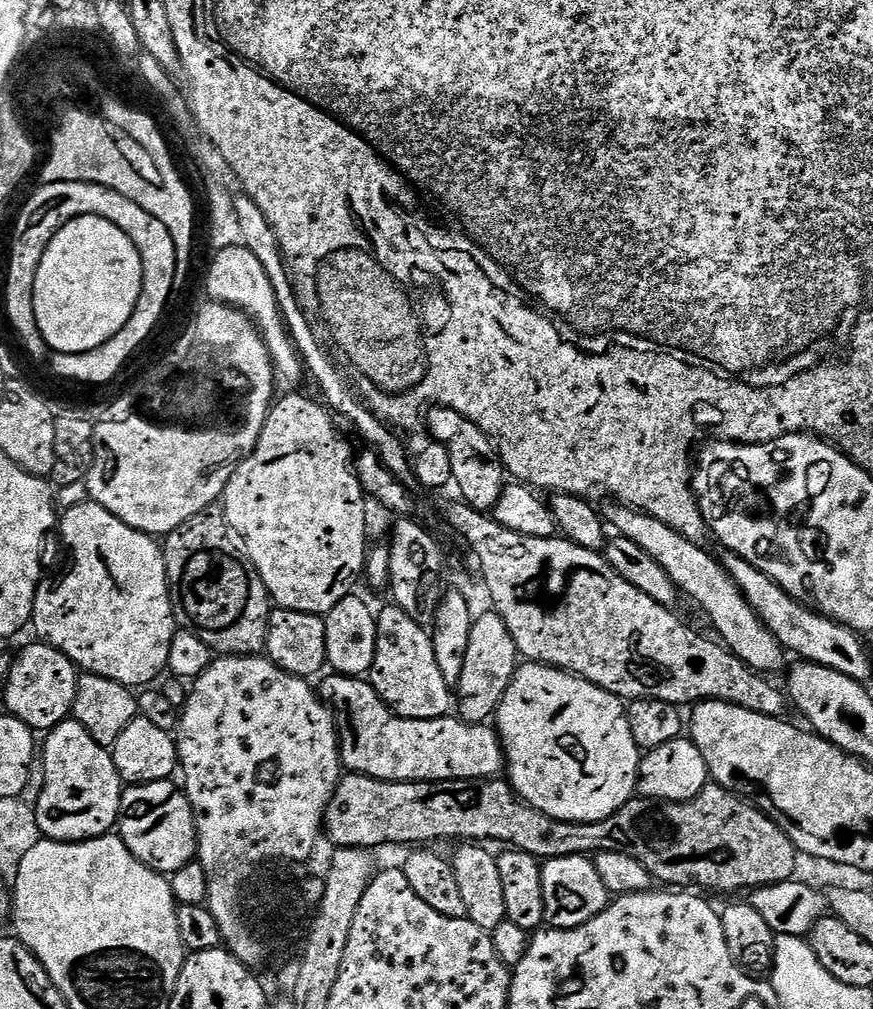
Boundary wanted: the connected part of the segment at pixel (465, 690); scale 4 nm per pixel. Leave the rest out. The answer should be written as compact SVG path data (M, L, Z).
M495 610L487 611L481 616L479 613L472 621L470 646L466 646L466 662L462 662L462 674L454 684L458 708L460 704L459 719L468 724L483 724L495 717L496 707L502 702L518 667L516 643L510 630L506 630L506 622L502 622Z

